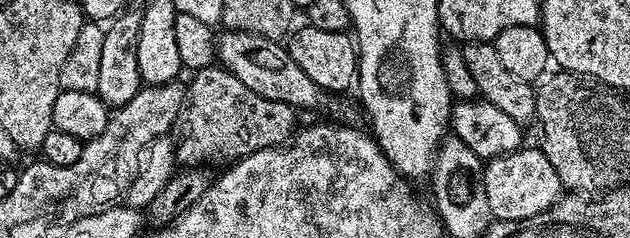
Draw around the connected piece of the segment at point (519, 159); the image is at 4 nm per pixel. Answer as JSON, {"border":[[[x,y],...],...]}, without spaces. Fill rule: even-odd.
{"border":[[[524,147],[509,155],[494,157],[483,167],[485,196],[489,198],[489,211],[496,221],[524,221],[533,214],[551,208],[564,192],[553,163],[545,159],[542,148]]]}

